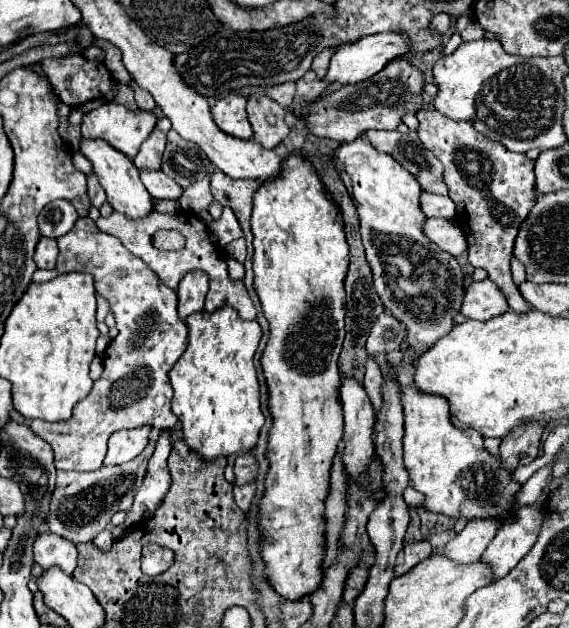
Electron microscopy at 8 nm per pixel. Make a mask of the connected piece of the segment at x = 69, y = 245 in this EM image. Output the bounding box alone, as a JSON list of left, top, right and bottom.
[31,218,187,472]

